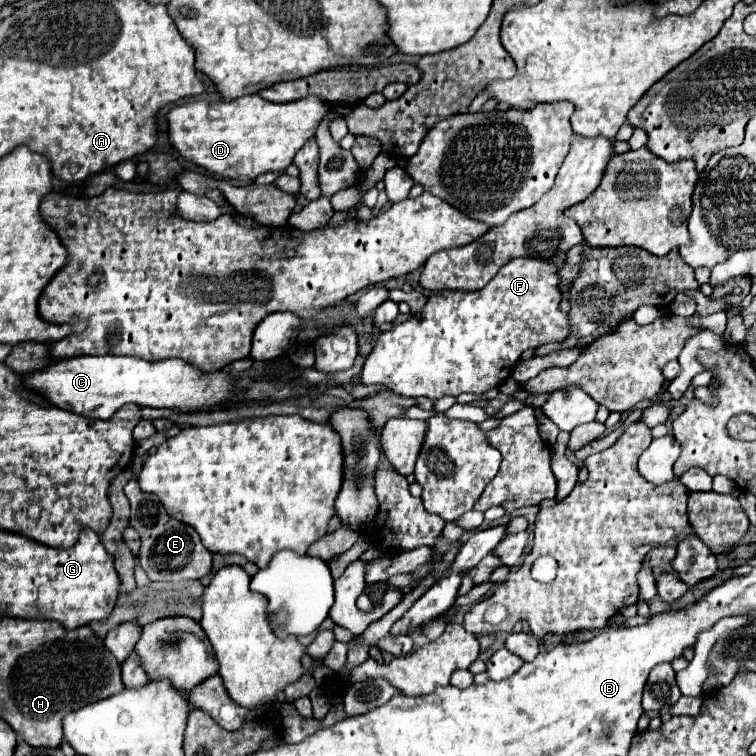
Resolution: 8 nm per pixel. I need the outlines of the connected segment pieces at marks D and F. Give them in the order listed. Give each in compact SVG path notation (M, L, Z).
M257 94L229 102L191 100L169 110L167 132L169 142L185 160L225 178L253 182L263 172L285 170L293 162L297 150L315 134L327 110L329 106L321 104L317 96L285 104L261 100Z
M517 258L505 264L497 276L477 292L443 290L429 296L421 314L407 318L389 332L381 332L371 354L365 360L361 382L367 386L383 384L391 392L405 398L427 396L439 400L443 396L459 396L463 392L485 394L499 388L509 376L517 360L527 348L537 348L547 342L561 342L569 334L567 314L559 310L561 292L557 266L537 258Z

